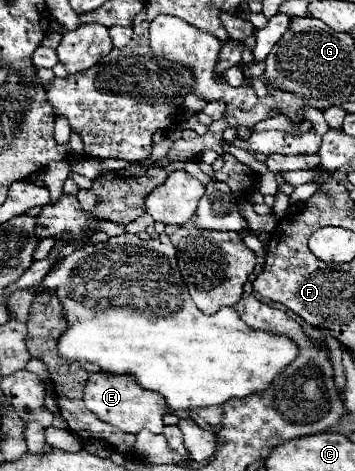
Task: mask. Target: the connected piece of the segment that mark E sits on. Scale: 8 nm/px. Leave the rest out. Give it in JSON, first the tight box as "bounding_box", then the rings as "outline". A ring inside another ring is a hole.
{"bounding_box":[84,373,166,433],"outline":[[[92,373],[84,387],[84,405],[104,423],[114,425],[124,433],[140,433],[148,429],[152,433],[162,433],[162,417],[166,413],[166,401],[158,393],[148,393],[132,381],[132,377],[104,377],[102,373]]]}

